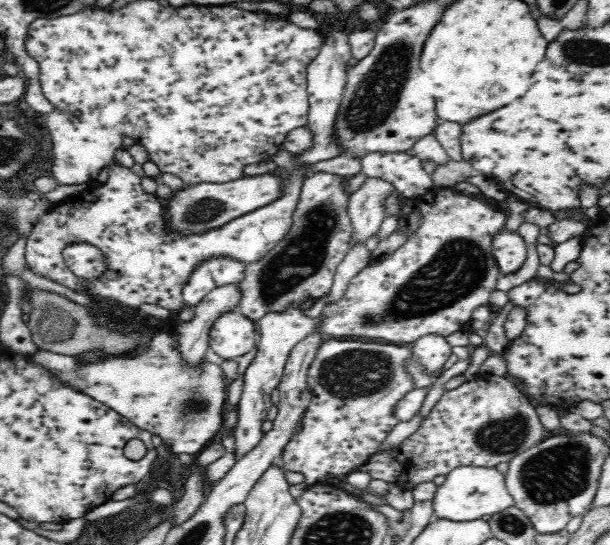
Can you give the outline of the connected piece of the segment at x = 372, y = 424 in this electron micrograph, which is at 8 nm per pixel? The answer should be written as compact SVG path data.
M324 339L308 367L306 384L312 394L310 404L301 419L301 427L293 434L279 457L283 468L299 473L304 477L304 483L312 486L322 484L327 479L348 475L368 463L378 452L380 443L400 423L395 414L396 404L408 392L416 390L412 374L406 371L406 360L412 358L412 344Z

